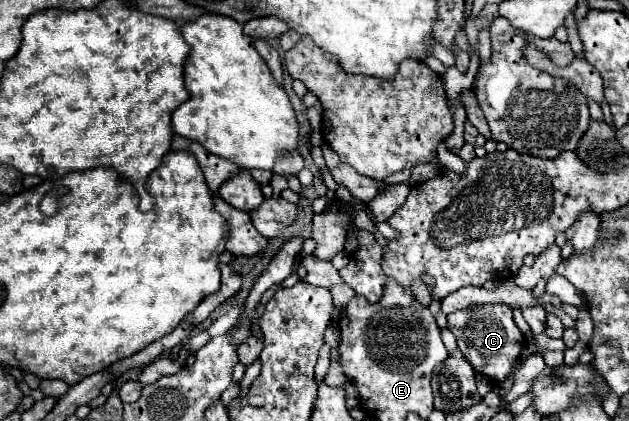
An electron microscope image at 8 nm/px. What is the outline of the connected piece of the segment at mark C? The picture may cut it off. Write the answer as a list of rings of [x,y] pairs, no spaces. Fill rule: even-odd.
[[[478,305],[472,309],[456,311],[448,315],[448,327],[456,335],[458,349],[474,365],[474,369],[498,383],[510,375],[514,361],[520,357],[522,345],[526,343],[524,335],[512,319],[512,309],[506,305]]]

